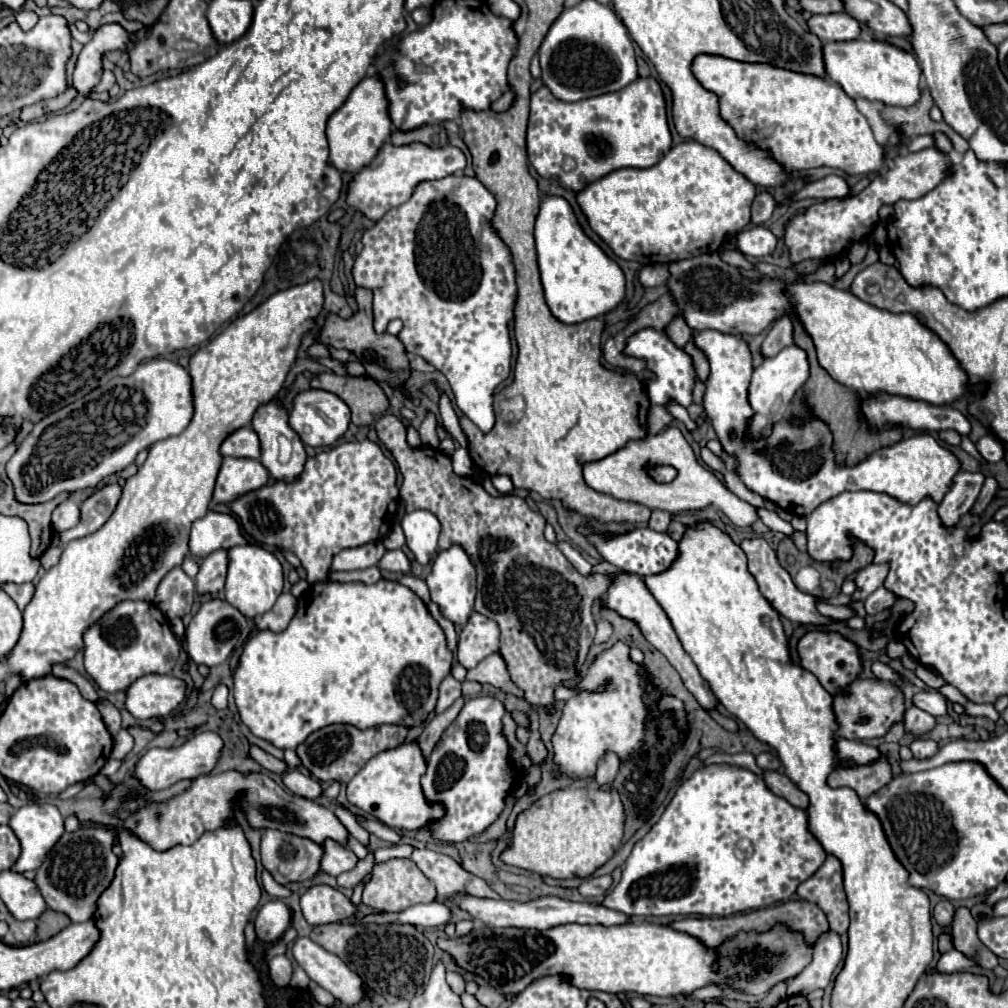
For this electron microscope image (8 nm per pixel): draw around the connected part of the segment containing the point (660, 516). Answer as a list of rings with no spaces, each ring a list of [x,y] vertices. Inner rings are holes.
[[[654,509],[652,511],[652,517],[648,521],[648,527],[654,529],[654,531],[666,531],[670,523],[670,513],[668,511],[660,511],[660,509]]]

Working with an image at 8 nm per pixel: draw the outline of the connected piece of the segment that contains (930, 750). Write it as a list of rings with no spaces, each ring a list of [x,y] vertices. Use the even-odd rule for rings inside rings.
[[[914,739],[910,745],[916,759],[928,759],[938,753],[938,743],[932,739]]]

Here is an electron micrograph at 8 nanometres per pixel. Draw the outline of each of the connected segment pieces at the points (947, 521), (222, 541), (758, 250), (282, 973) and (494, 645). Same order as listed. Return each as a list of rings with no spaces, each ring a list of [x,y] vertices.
[[[960,471],[954,477],[952,489],[946,493],[942,503],[938,505],[938,517],[946,529],[956,527],[960,523],[960,519],[970,511],[970,507],[978,499],[982,483],[984,483],[982,473]]]
[[[208,511],[202,519],[192,523],[190,533],[190,553],[194,557],[208,557],[216,549],[230,549],[236,545],[246,545],[246,537],[236,521],[228,513]]]
[[[762,225],[748,227],[736,235],[736,247],[748,257],[770,255],[776,249],[778,239]]]
[[[278,955],[270,959],[270,979],[274,981],[276,987],[286,987],[292,979],[292,963],[286,955]]]
[[[472,613],[458,637],[458,661],[466,669],[476,667],[484,657],[498,651],[498,637],[500,629],[496,621],[480,613]]]

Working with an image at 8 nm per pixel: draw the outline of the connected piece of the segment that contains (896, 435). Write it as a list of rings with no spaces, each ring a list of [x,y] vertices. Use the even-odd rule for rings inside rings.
[[[793,316],[793,325],[794,345],[798,345],[800,349],[806,351],[808,363],[810,363],[810,377],[802,387],[802,397],[804,397],[808,411],[812,411],[814,417],[818,417],[820,421],[824,421],[830,427],[832,437],[834,437],[832,449],[836,453],[836,463],[842,467],[852,467],[852,465],[858,465],[860,461],[864,461],[866,457],[870,457],[874,451],[898,443],[902,439],[900,427],[884,427],[876,433],[870,433],[868,425],[864,423],[864,419],[858,415],[858,409],[856,409],[860,397],[856,393],[852,393],[848,387],[832,381],[832,377],[828,377],[828,373],[824,373],[824,369],[820,369],[820,365],[816,361],[816,351],[814,351],[812,339],[804,333],[804,329],[802,329],[802,325],[796,316]]]

